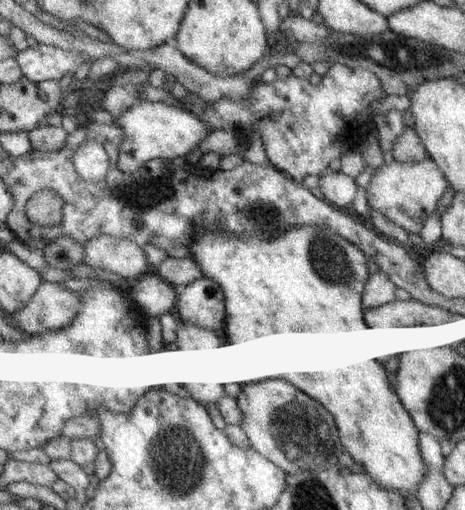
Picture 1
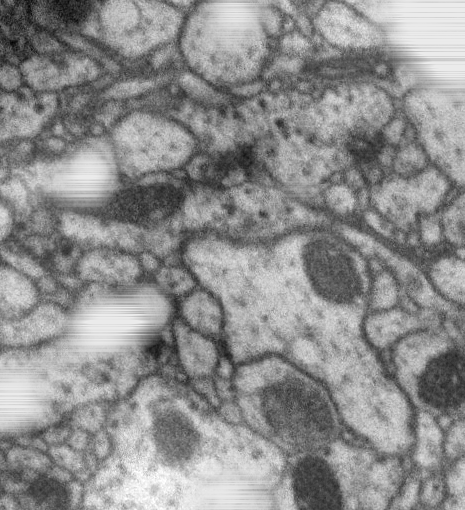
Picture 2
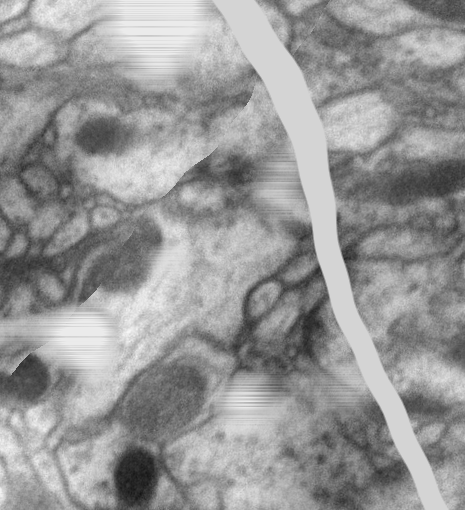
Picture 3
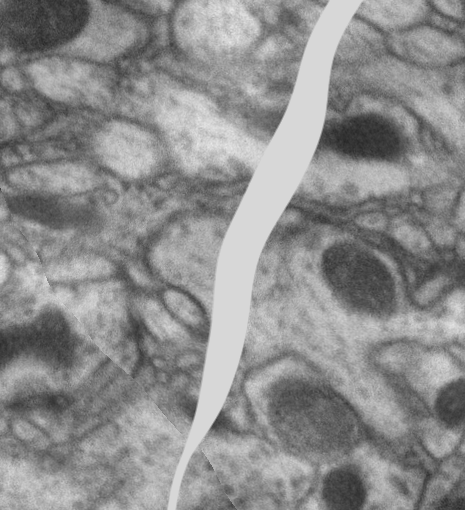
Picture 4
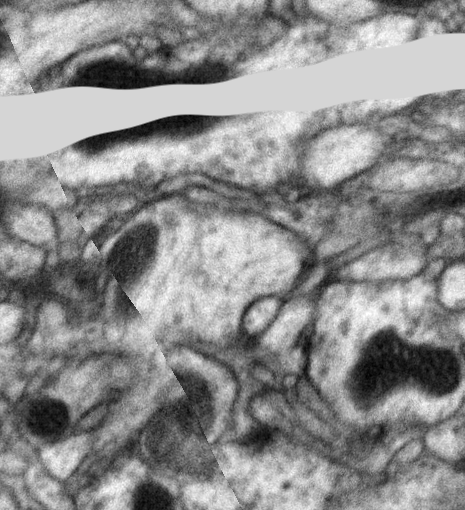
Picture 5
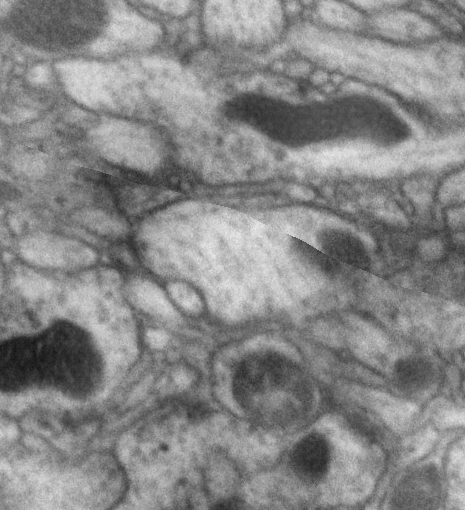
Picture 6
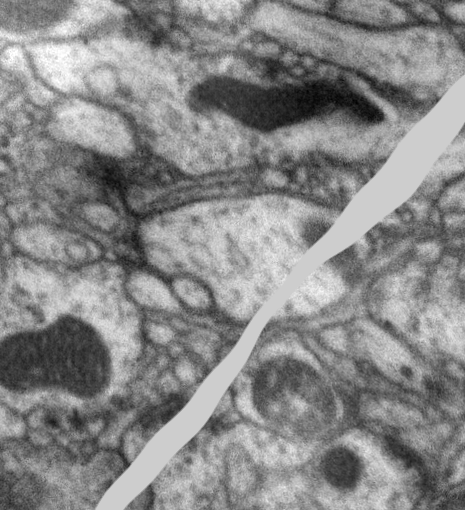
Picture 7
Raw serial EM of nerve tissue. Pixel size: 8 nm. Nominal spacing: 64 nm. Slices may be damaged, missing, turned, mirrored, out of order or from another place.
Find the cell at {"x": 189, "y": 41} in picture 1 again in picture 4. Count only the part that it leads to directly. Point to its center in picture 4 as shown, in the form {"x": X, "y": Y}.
{"x": 214, "y": 27}

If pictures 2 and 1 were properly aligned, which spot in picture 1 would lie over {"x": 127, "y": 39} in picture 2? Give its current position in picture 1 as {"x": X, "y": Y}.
{"x": 126, "y": 29}

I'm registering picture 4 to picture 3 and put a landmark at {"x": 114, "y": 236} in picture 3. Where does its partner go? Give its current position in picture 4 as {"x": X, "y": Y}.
{"x": 360, "y": 239}

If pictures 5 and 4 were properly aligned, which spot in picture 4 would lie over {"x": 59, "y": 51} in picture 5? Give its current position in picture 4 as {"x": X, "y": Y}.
{"x": 419, "y": 105}

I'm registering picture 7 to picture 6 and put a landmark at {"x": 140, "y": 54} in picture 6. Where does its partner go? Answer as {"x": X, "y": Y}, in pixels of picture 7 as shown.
{"x": 111, "y": 36}

